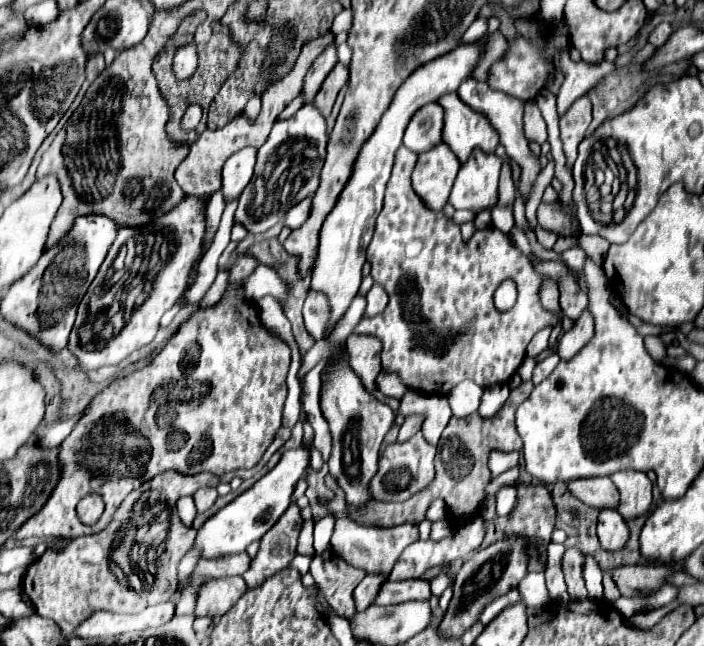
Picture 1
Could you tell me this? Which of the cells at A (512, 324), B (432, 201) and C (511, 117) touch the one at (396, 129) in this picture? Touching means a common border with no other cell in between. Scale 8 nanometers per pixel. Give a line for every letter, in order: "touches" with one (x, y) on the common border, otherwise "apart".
A: touches (383, 202)
B: apart
C: touches (462, 82)

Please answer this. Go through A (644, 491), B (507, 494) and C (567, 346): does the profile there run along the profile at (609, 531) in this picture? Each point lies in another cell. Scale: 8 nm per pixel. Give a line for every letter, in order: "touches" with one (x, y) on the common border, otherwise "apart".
A: touches (621, 514)
B: apart
C: apart

